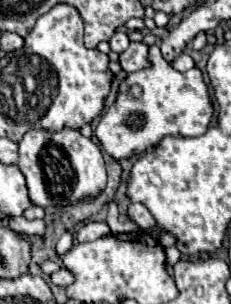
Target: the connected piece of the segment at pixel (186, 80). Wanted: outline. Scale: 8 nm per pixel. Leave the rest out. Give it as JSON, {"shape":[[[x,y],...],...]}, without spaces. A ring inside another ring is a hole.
{"shape":[[[156,45],[150,47],[150,69],[142,69],[130,73],[128,79],[120,83],[120,93],[116,103],[102,115],[98,127],[94,129],[100,145],[114,159],[128,159],[132,155],[142,155],[150,147],[158,145],[164,137],[200,137],[208,131],[212,119],[212,101],[208,95],[208,87],[202,79],[198,67],[190,71],[176,71],[168,61],[164,61],[162,53]],[[138,85],[142,89],[140,97],[130,97],[128,89]]]}

